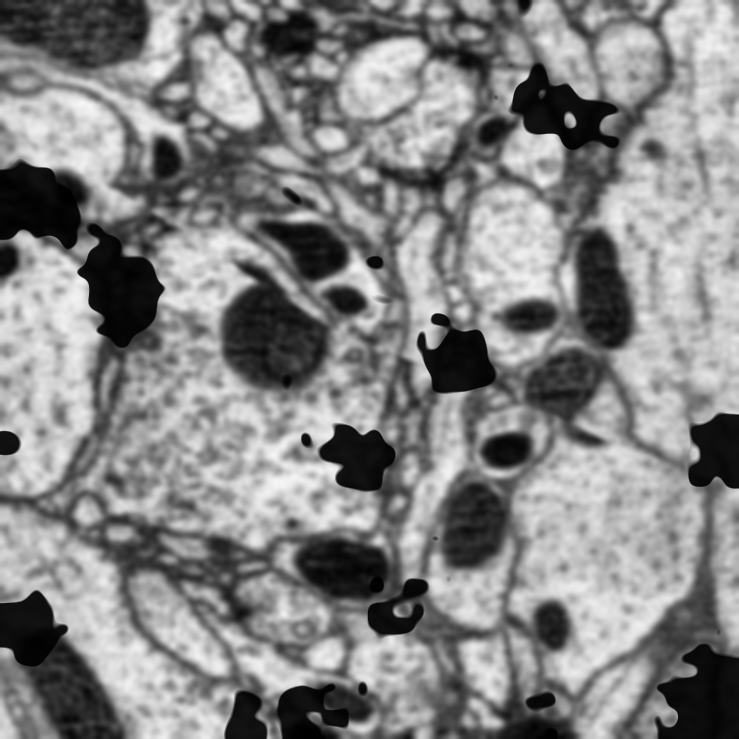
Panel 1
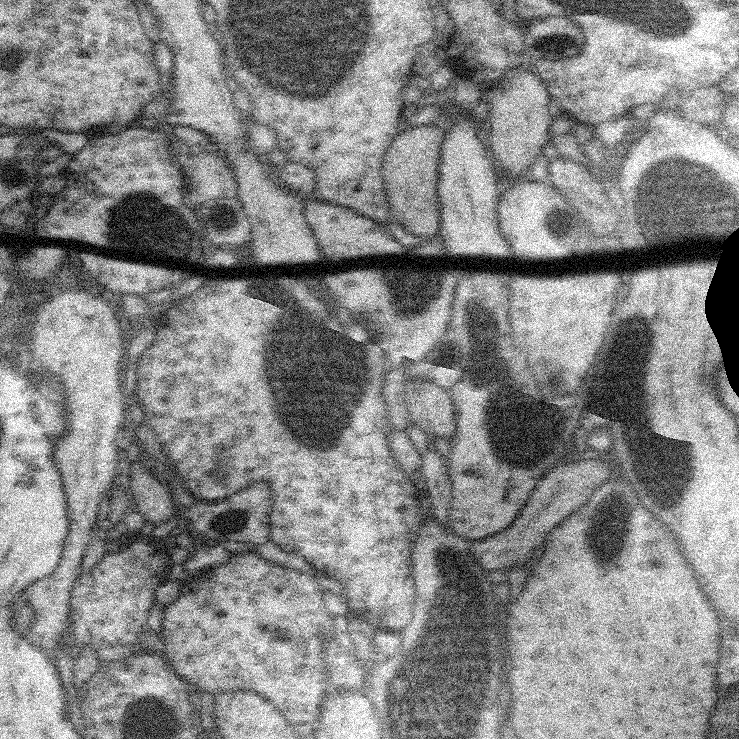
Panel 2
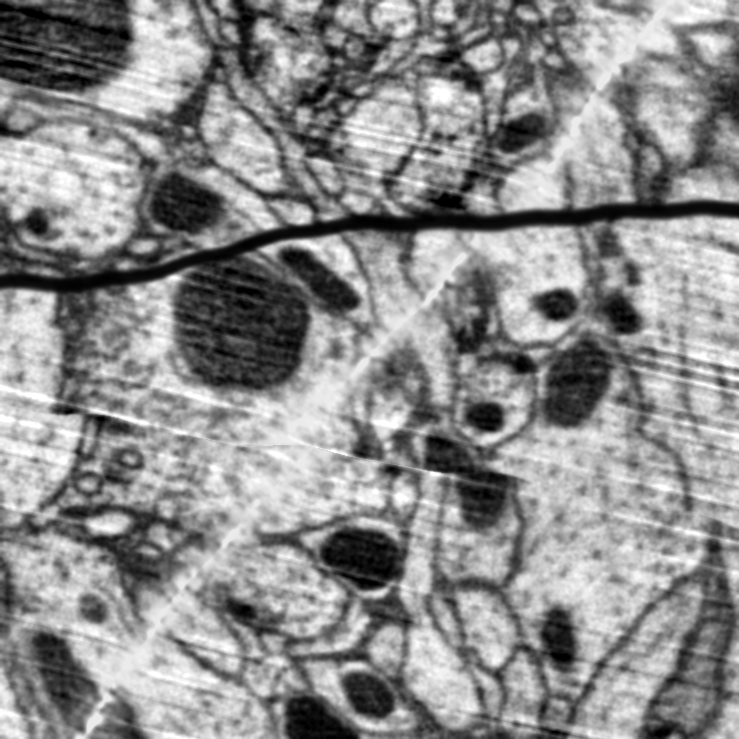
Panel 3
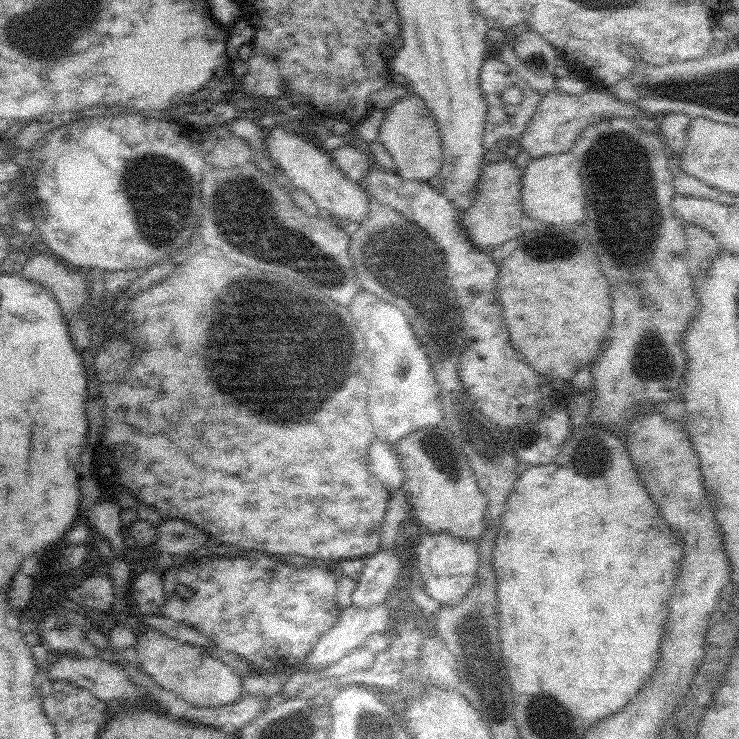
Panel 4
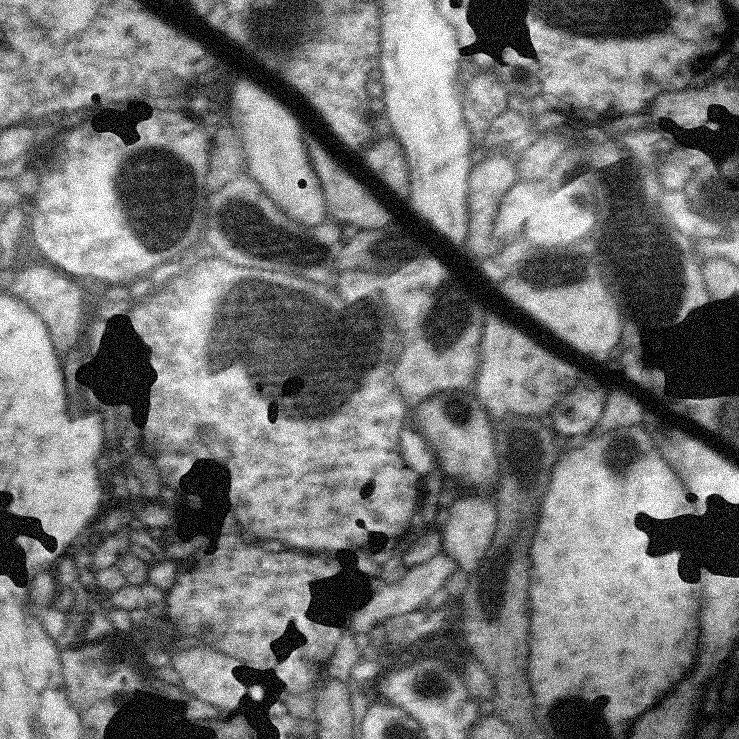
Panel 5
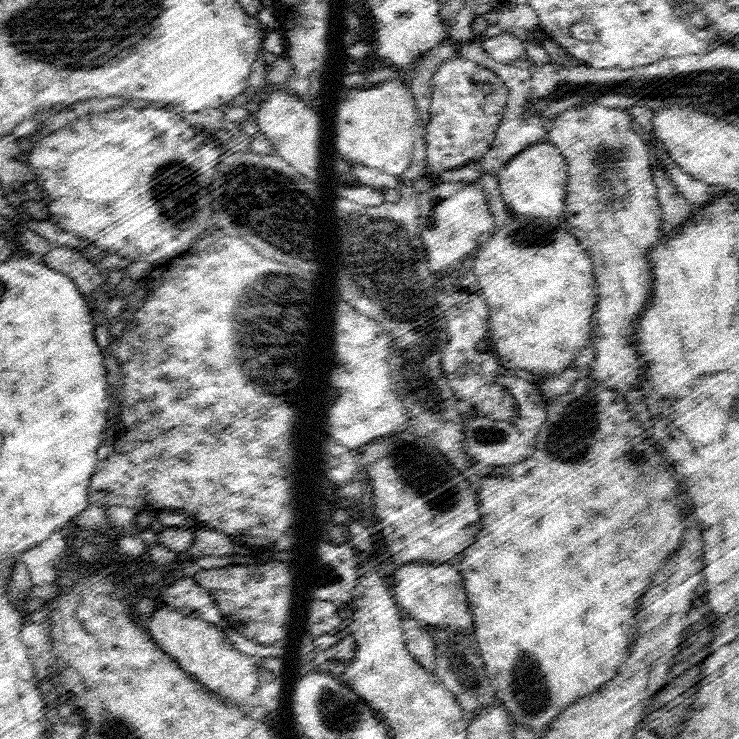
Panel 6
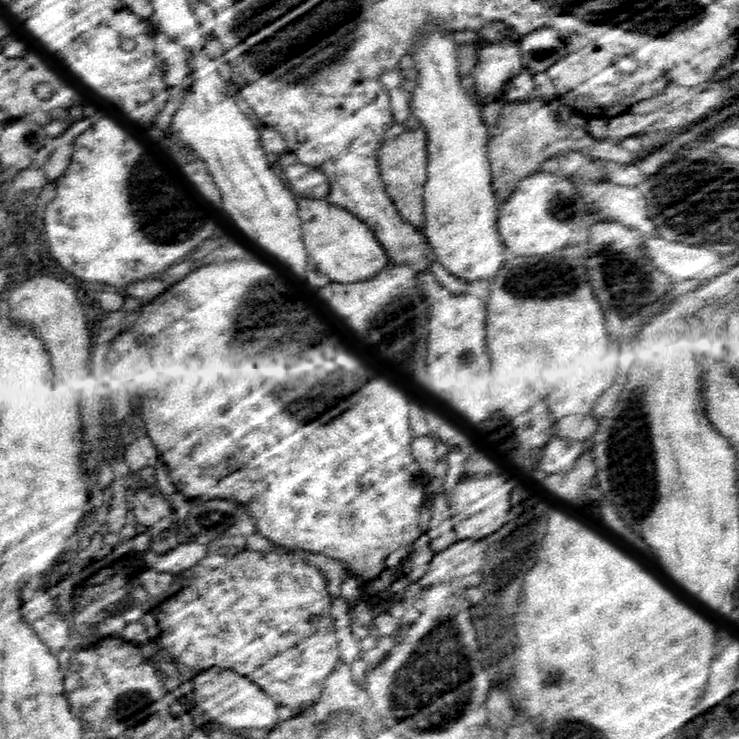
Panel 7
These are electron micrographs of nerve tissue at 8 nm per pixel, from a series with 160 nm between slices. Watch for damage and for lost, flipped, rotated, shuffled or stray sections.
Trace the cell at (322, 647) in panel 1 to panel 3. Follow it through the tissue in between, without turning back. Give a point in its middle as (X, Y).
(347, 637)

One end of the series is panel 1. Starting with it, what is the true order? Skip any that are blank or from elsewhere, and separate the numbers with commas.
1, 3, 6, 4, 5, 7, 2

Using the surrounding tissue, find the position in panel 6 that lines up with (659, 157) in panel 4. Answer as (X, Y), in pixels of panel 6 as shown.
(647, 156)

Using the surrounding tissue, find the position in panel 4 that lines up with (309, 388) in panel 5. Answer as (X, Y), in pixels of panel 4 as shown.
(286, 405)

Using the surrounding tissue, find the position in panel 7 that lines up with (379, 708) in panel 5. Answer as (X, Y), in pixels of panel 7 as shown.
(378, 711)

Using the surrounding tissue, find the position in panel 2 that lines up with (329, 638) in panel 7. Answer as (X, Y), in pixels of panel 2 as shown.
(332, 642)

